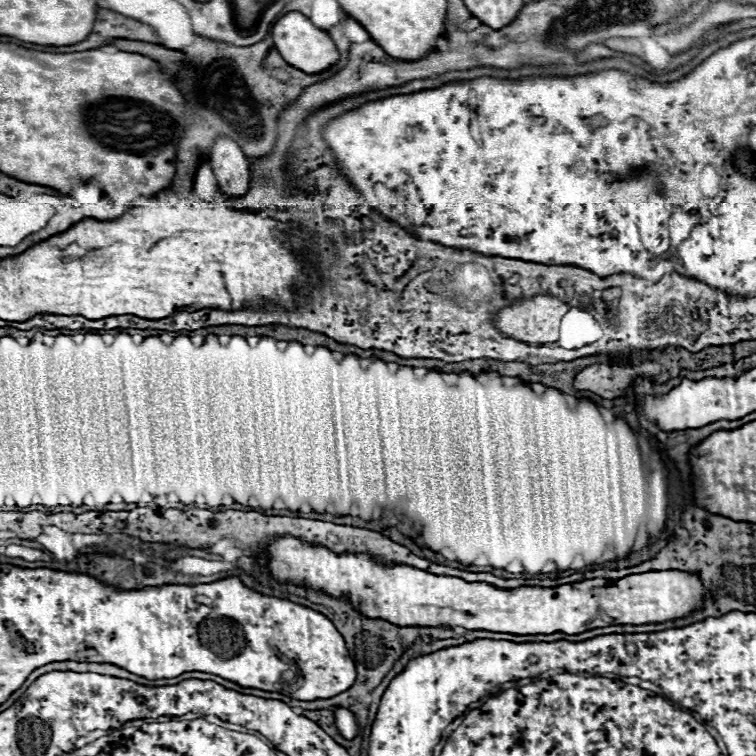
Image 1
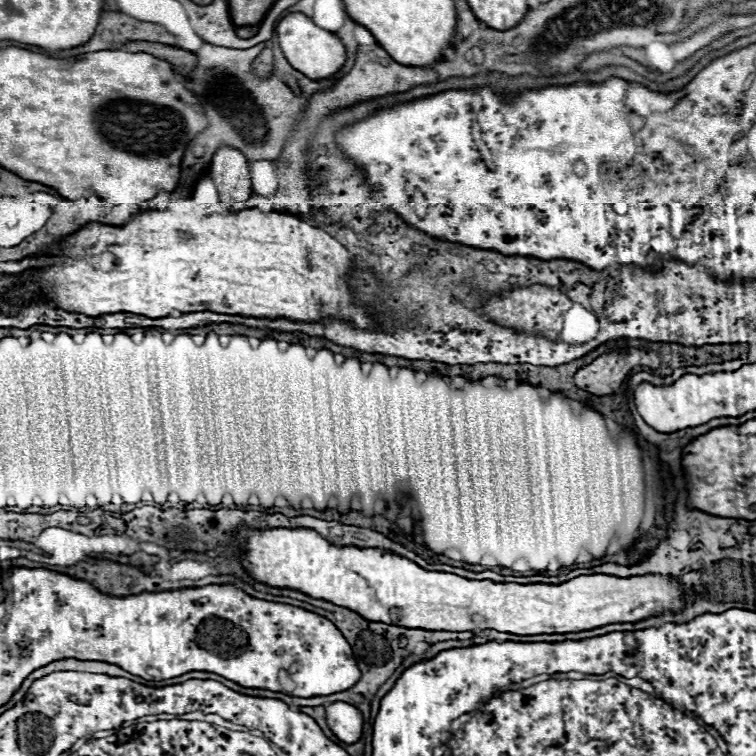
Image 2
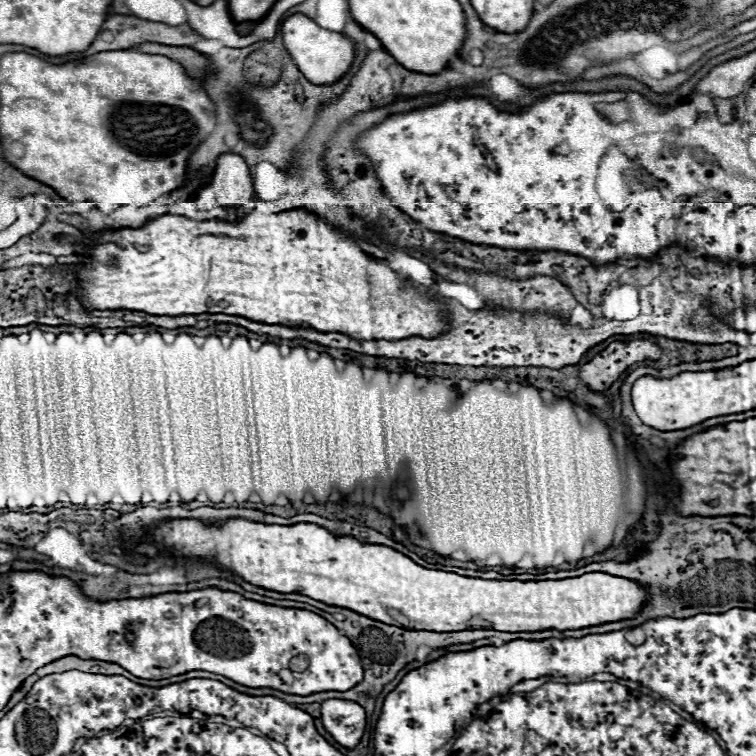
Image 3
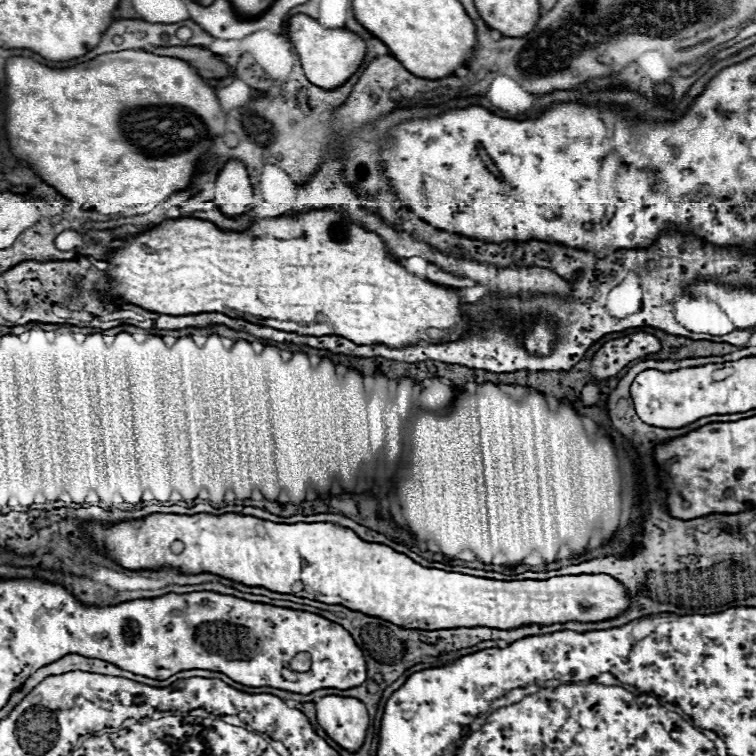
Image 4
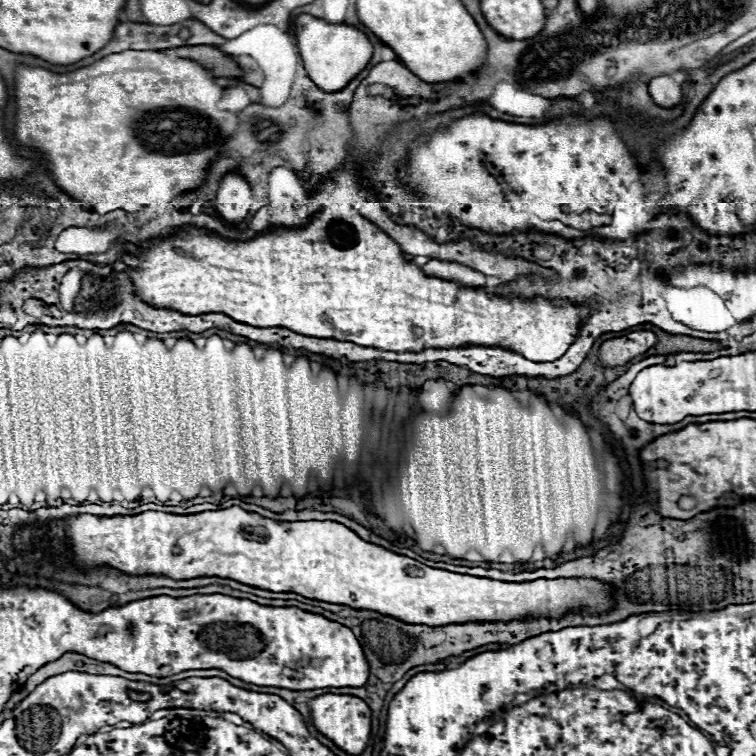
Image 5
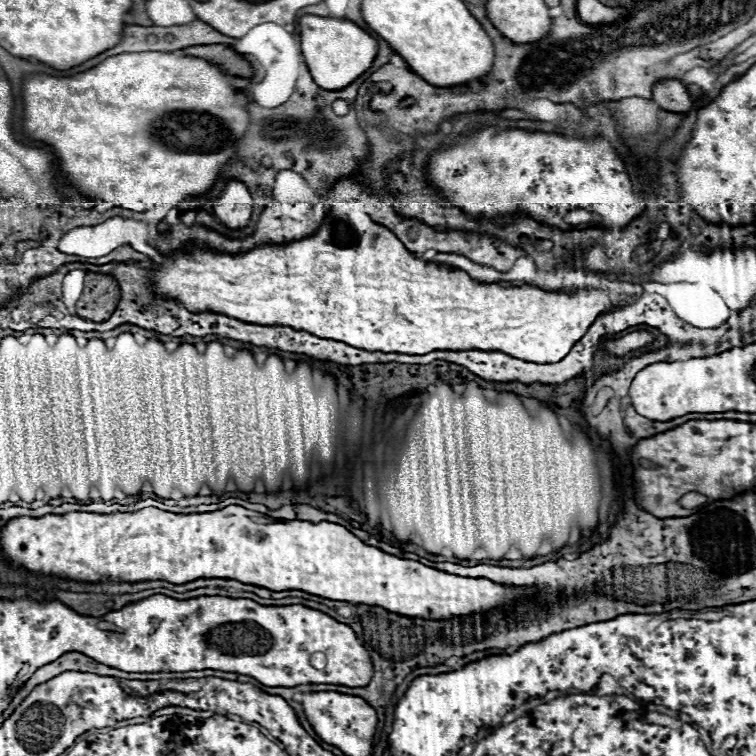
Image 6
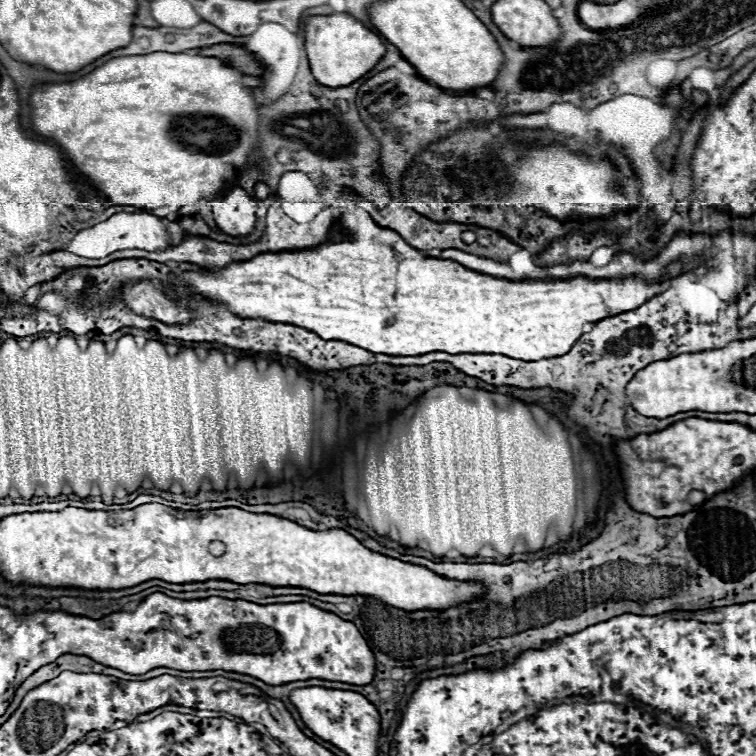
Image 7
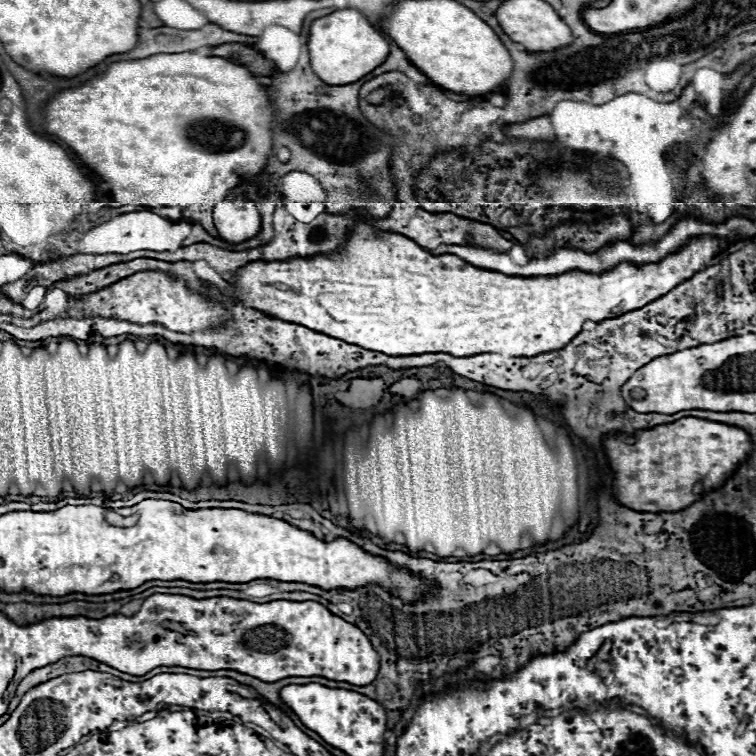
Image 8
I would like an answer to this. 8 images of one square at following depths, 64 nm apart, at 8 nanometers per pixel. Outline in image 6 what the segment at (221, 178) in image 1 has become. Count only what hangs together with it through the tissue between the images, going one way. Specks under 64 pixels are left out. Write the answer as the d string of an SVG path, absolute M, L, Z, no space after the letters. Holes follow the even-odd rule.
M230 180L220 196L220 200L212 202L216 218L230 230L246 228L252 218L254 202L250 198L248 188L242 182Z

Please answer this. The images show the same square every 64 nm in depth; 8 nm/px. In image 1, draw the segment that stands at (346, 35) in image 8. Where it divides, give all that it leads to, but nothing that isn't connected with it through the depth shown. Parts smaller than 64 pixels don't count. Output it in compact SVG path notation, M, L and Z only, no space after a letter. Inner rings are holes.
M288 12L284 14L272 28L272 40L276 50L284 56L284 60L288 60L288 64L292 64L294 68L300 68L302 72L308 74L320 74L328 68L332 68L338 60L340 60L340 52L334 44L334 40L320 28L316 28L310 18L306 18L300 12Z

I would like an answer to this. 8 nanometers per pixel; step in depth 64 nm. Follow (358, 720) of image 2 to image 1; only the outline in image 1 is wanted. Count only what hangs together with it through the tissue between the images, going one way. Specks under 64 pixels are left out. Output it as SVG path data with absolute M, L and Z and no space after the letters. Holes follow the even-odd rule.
M342 706L334 708L334 724L342 738L354 740L358 736L358 720L356 720L354 712L350 712L348 708L342 708Z

